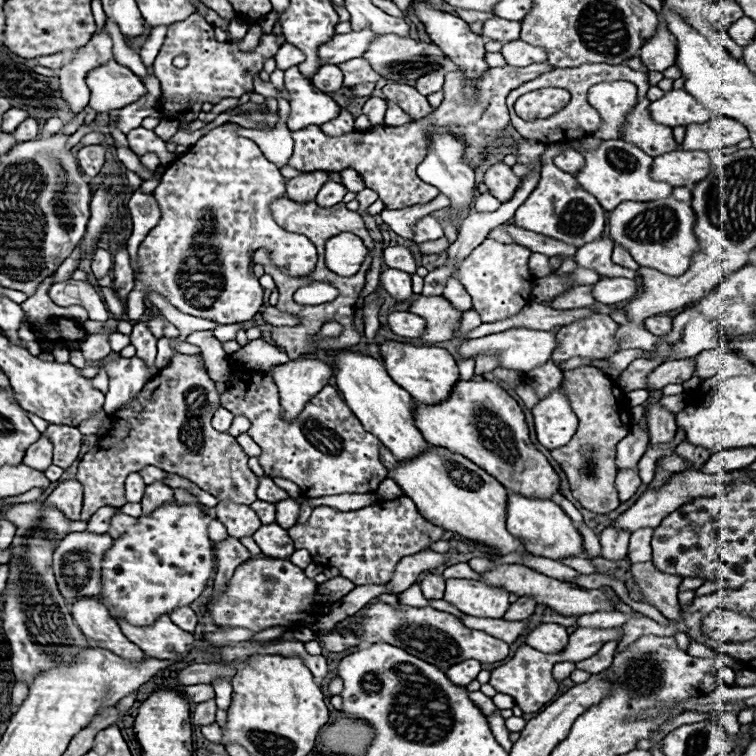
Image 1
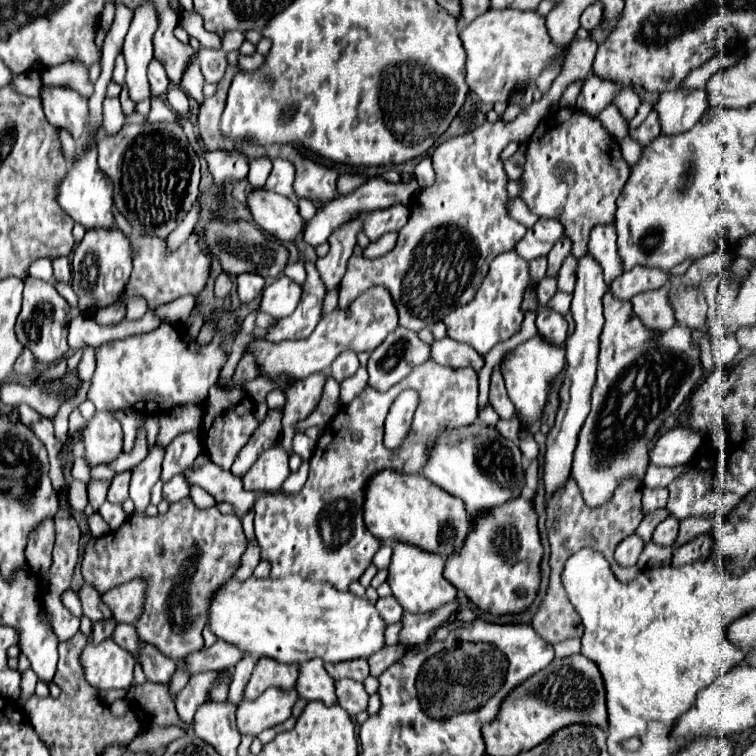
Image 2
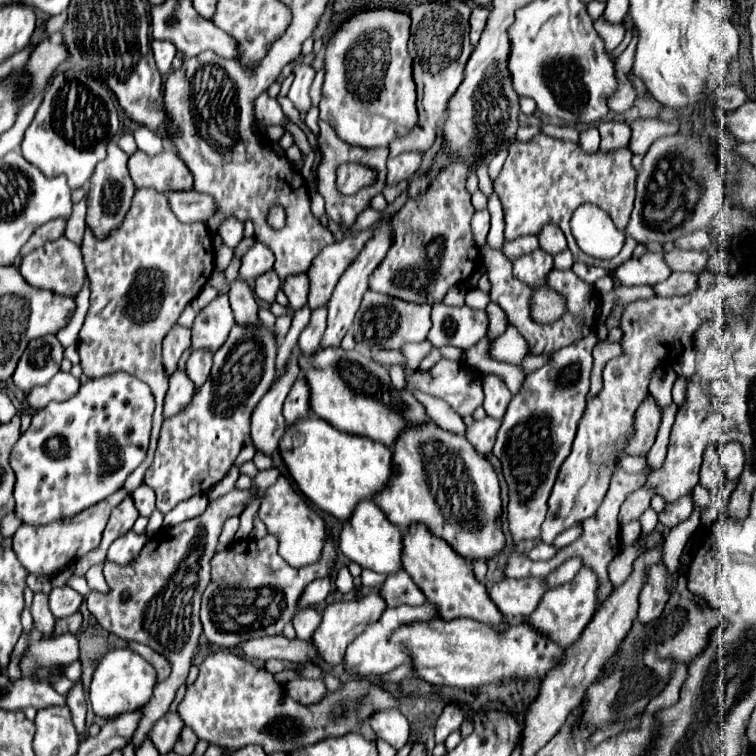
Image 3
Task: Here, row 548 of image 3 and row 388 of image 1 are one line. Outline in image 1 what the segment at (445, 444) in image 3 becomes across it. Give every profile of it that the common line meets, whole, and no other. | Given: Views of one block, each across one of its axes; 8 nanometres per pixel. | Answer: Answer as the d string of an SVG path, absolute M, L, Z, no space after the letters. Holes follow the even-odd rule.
M488 380L458 382L450 398L440 406L416 404L414 420L422 436L432 446L444 446L454 454L464 454L482 470L494 476L510 492L526 498L552 498L560 488L560 478L542 452L528 438L528 426L518 402L498 384Z

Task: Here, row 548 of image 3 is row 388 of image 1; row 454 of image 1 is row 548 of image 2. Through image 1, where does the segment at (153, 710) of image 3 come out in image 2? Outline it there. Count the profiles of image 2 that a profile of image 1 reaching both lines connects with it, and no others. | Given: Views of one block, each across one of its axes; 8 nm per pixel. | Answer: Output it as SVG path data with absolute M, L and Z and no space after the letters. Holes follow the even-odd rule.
M190 496L172 504L170 514L164 516L144 516L130 514L118 530L112 530L104 536L90 538L84 548L82 558L82 576L88 584L92 584L100 594L106 590L120 586L132 578L148 578L146 592L146 614L136 622L136 632L144 642L154 644L160 652L164 652L172 660L180 660L190 652L196 652L204 646L202 628L204 628L204 612L208 610L208 596L220 586L226 578L232 578L240 568L240 558L246 550L248 542L242 532L242 520L236 514L220 514L218 508L200 510Z

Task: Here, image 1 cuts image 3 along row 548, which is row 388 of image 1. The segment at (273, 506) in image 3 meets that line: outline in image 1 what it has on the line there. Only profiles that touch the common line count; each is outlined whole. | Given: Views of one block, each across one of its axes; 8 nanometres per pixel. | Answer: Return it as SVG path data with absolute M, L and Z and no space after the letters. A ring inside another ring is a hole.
M298 358L276 366L272 370L272 378L280 392L284 418L286 420L296 418L304 404L308 402L308 398L316 396L332 376L334 376L332 366L322 360Z

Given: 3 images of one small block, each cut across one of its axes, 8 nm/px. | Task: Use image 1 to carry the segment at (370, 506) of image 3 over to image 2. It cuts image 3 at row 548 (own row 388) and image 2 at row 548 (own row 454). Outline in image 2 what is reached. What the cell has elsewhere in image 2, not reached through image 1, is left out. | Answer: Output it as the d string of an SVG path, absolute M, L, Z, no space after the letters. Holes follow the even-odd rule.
M404 544L394 546L392 564L388 568L388 584L392 588L394 598L400 602L404 610L424 614L456 600L456 588L442 574L444 564L446 560L440 556L432 556L428 552L416 552L416 548L404 548Z

